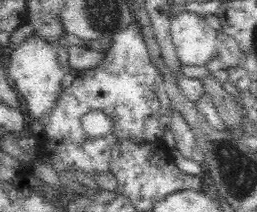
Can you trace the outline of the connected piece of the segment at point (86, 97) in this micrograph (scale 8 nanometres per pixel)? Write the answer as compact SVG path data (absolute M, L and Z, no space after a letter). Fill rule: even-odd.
M134 22L128 28L116 33L113 43L108 51L106 51L106 60L100 60L98 64L88 69L88 74L84 74L84 70L75 73L72 83L64 88L63 93L59 96L59 103L55 104L55 108L48 111L38 120L42 124L42 132L37 138L38 148L35 158L41 158L48 163L56 174L68 171L70 176L75 176L77 171L81 171L89 176L95 177L101 173L111 172L111 152L116 143L122 141L132 141L134 143L148 143L148 145L159 145L164 142L163 137L165 129L169 128L169 124L164 123L160 119L160 101L156 97L156 92L161 89L163 80L162 75L158 73L158 69L150 62L146 45L142 33L140 33L139 25ZM90 110L102 110L113 122L113 131L108 136L100 138L90 137L86 135L80 118Z

